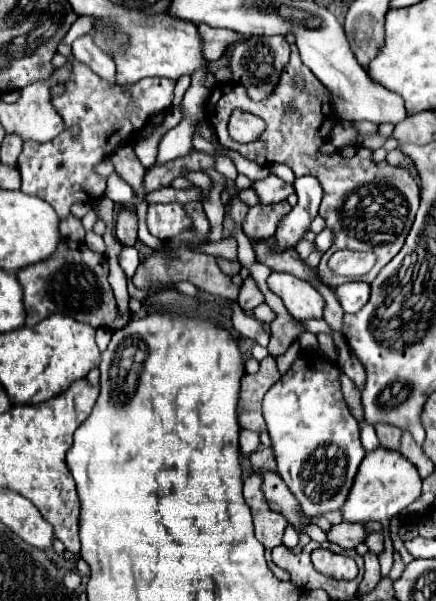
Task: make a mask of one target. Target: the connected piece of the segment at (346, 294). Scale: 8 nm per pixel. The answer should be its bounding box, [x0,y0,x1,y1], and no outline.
[335,281,371,313]

